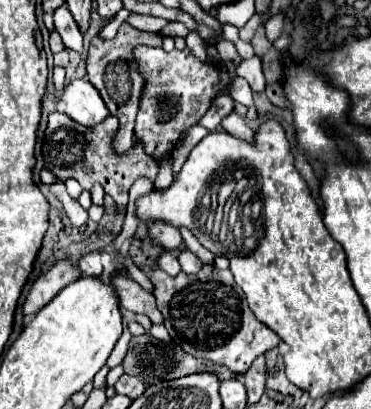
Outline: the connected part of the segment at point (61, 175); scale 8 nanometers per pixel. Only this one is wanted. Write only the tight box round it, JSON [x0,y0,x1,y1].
[42,113,158,213]

